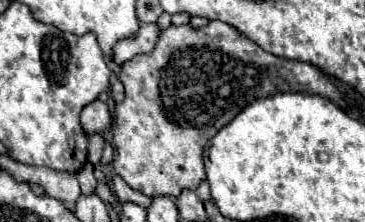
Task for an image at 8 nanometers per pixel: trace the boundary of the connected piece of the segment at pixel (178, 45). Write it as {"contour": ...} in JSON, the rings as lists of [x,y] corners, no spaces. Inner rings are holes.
{"contour":[[[209,22],[203,28],[169,26],[161,32],[153,52],[139,54],[121,66],[119,80],[125,86],[123,102],[115,104],[113,116],[113,170],[137,192],[145,196],[177,198],[183,188],[195,190],[205,180],[203,150],[209,140],[229,124],[245,106],[271,92],[319,94],[345,108],[341,92],[313,64],[279,58],[265,52],[255,42],[223,22]]]}

